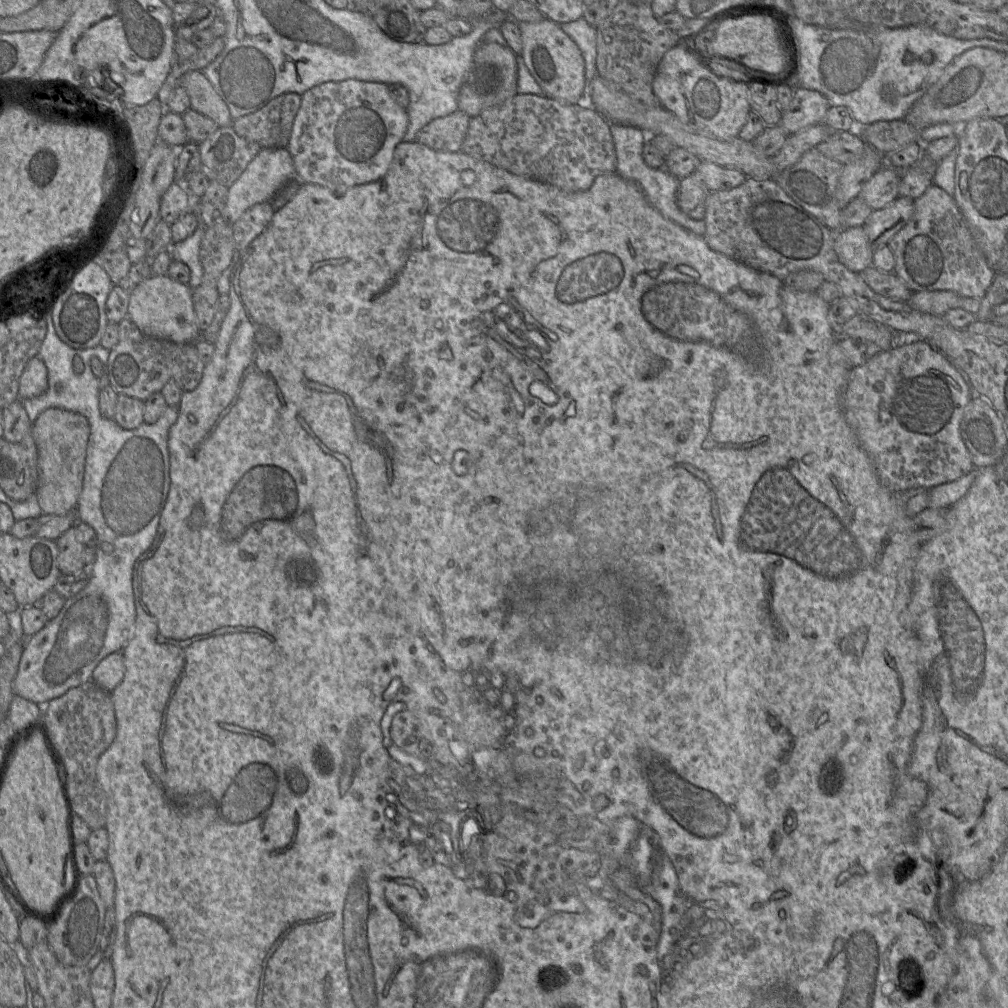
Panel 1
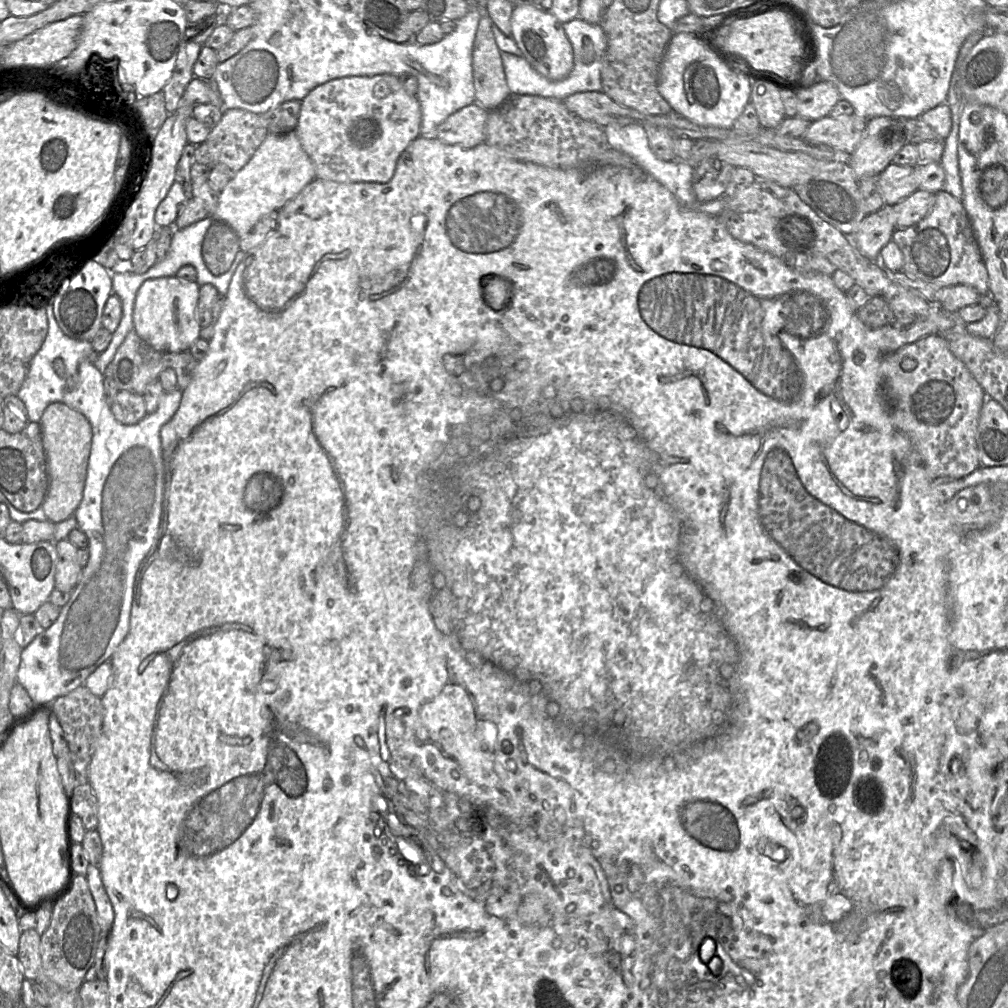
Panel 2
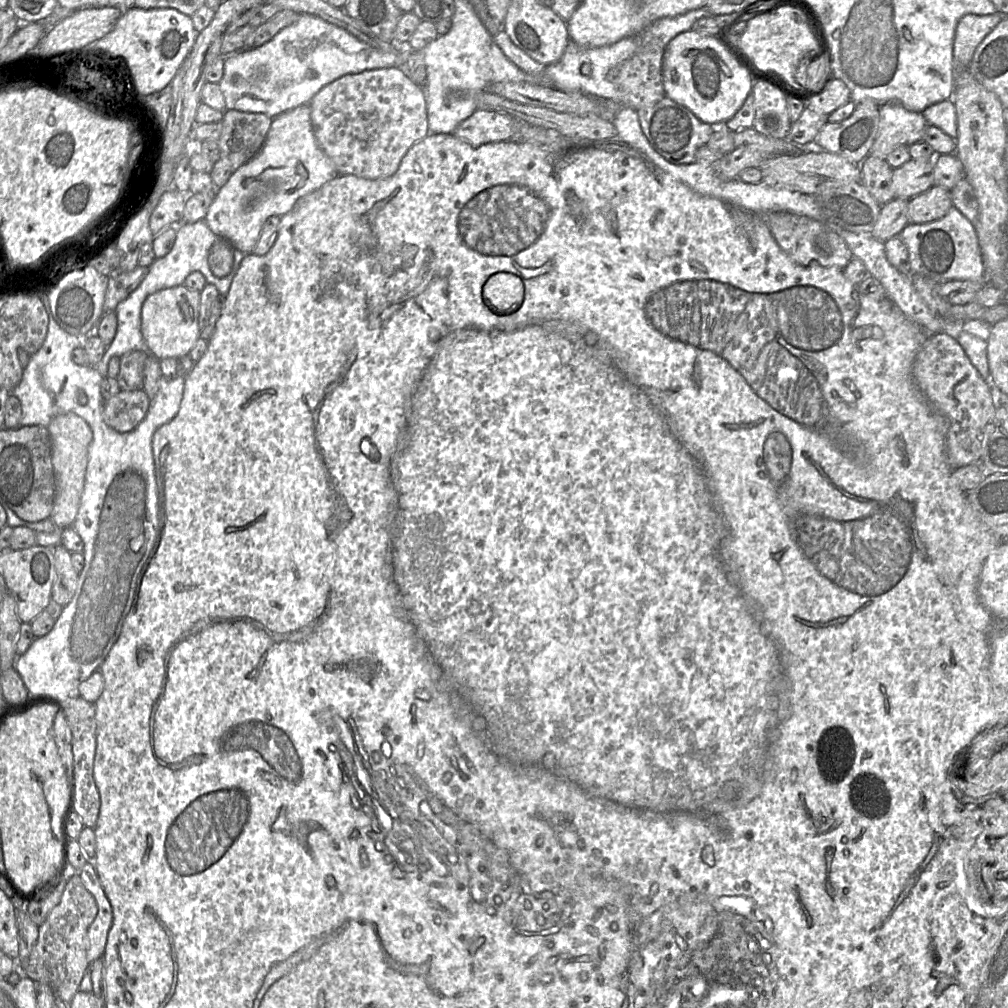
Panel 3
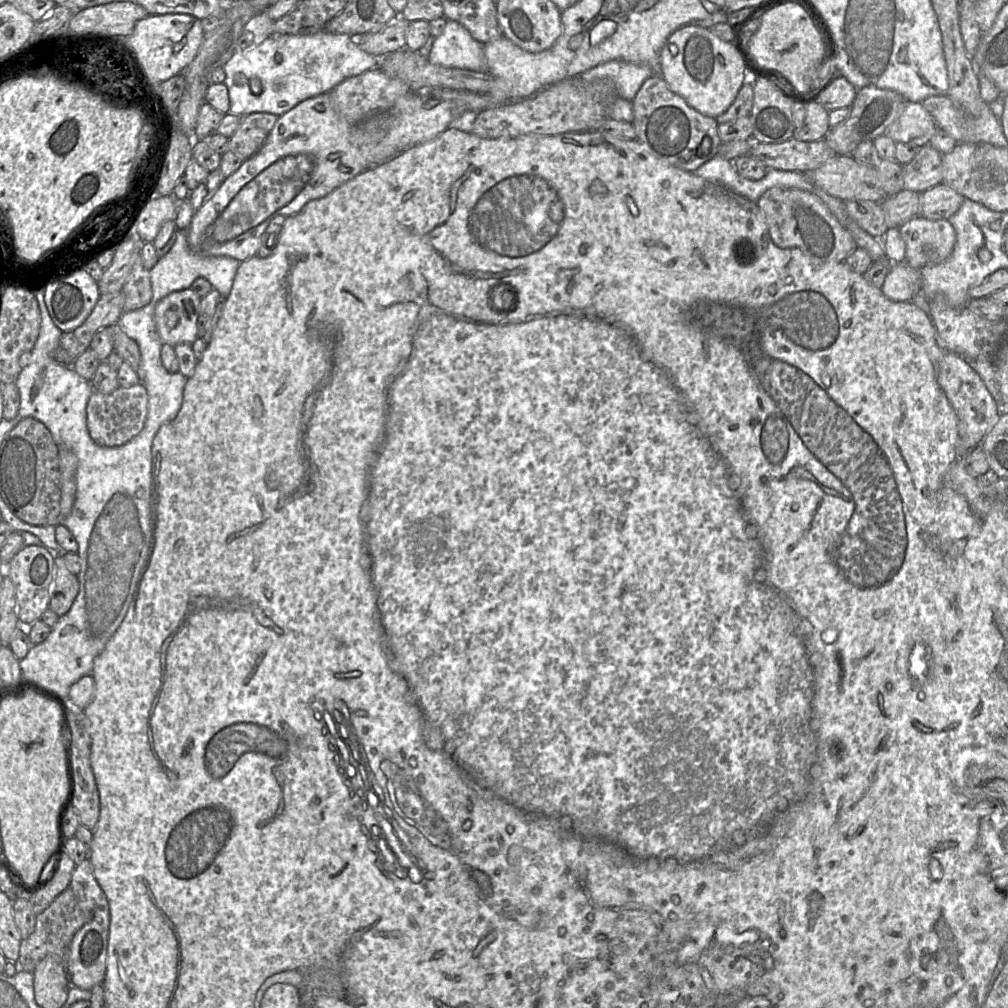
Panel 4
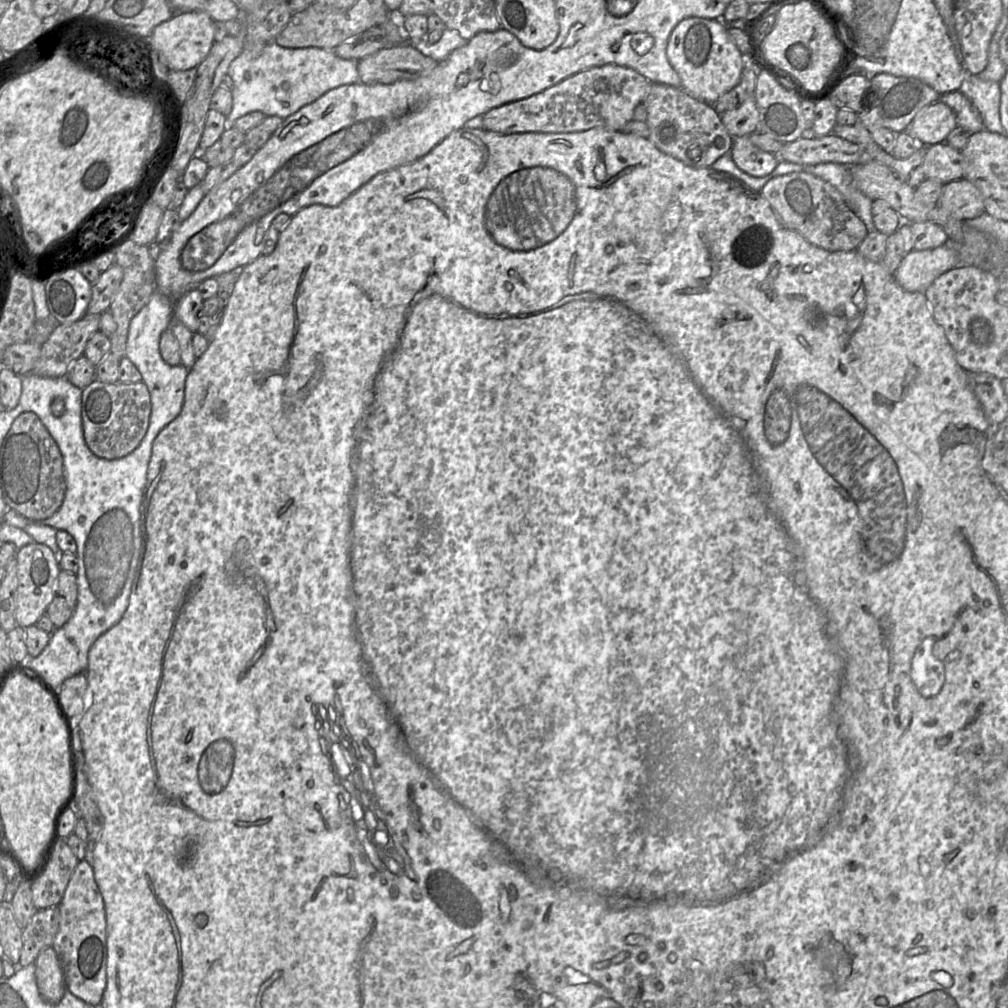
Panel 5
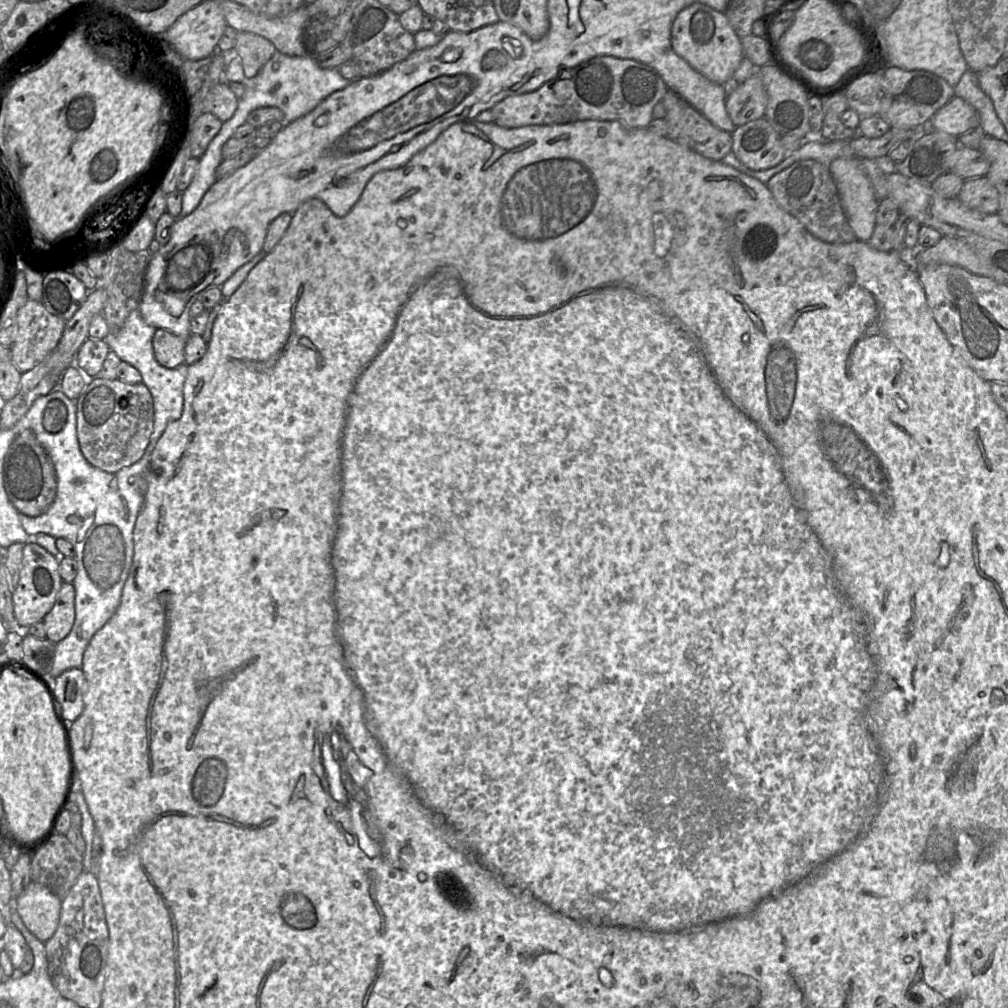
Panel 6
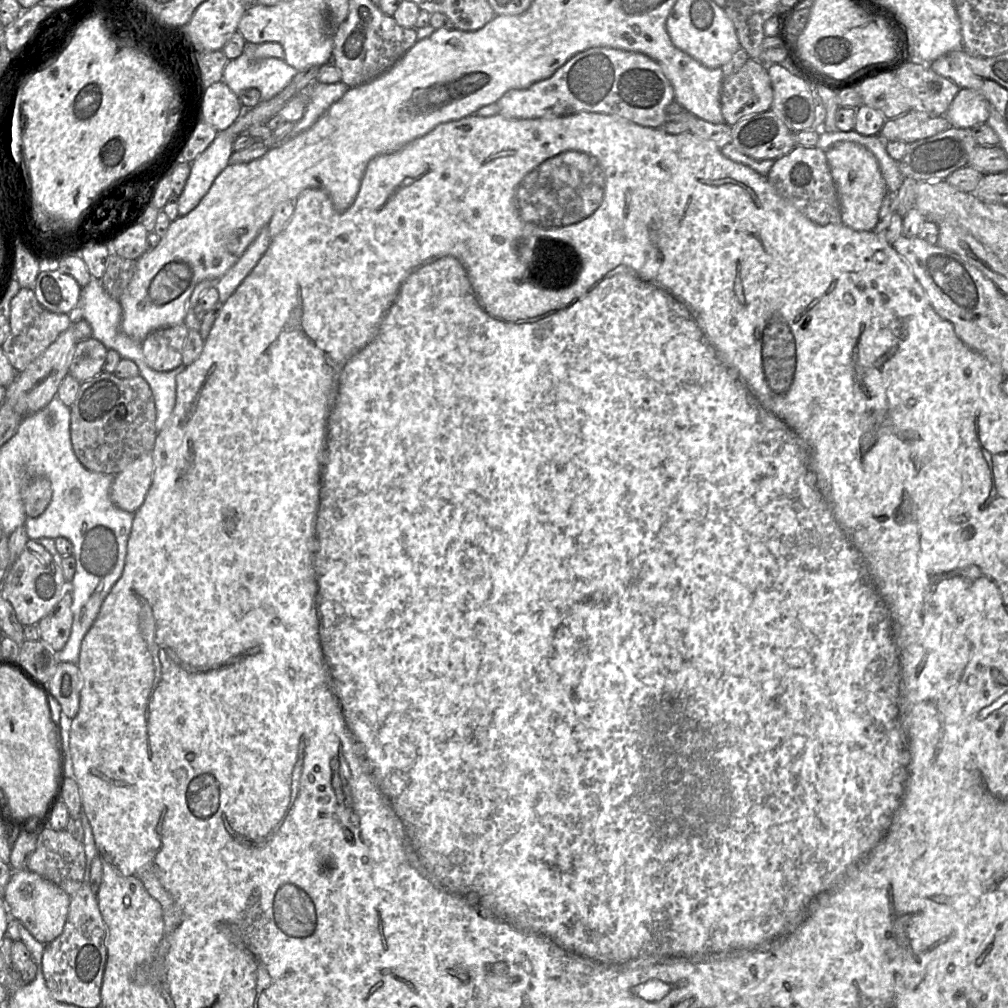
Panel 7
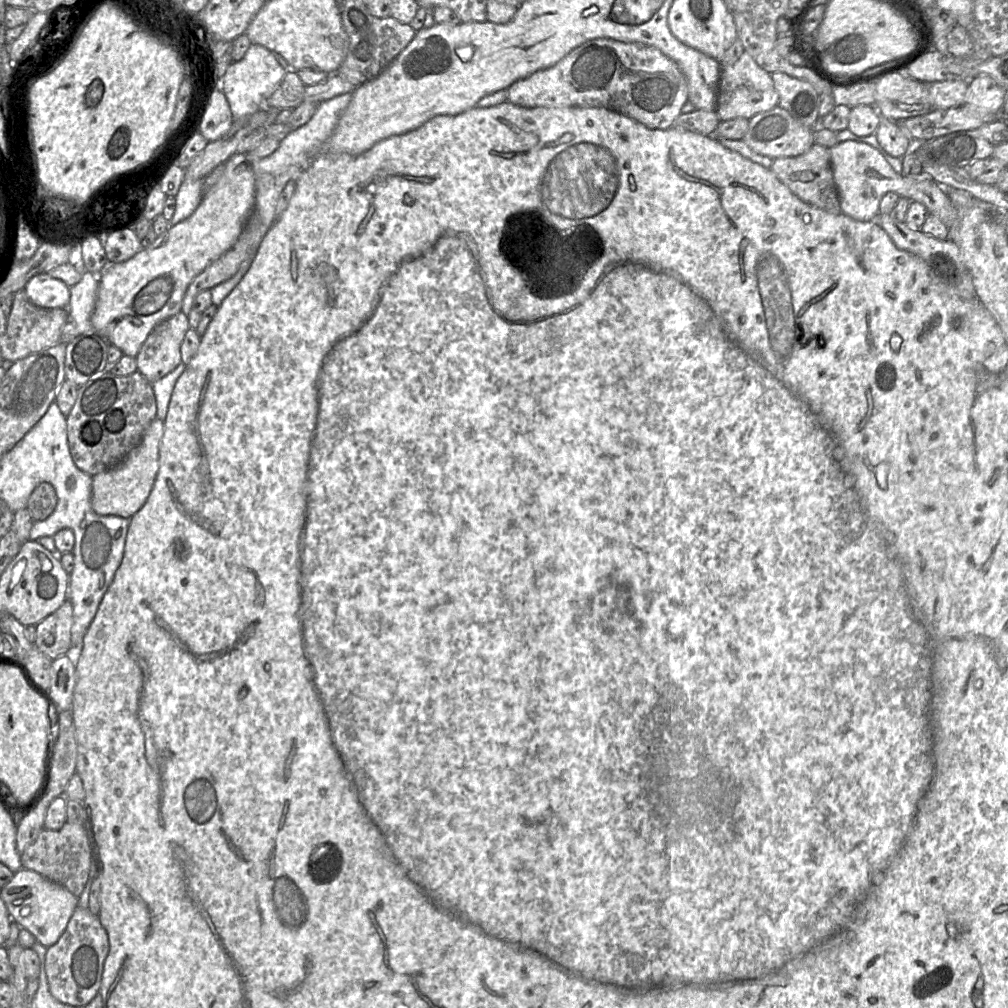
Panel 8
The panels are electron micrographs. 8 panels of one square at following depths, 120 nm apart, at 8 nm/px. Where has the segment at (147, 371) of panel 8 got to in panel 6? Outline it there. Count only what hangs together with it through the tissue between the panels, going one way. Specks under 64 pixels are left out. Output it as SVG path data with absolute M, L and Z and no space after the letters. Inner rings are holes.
M157 328L152 339L154 355L166 368L176 368L185 363L186 341L169 330Z

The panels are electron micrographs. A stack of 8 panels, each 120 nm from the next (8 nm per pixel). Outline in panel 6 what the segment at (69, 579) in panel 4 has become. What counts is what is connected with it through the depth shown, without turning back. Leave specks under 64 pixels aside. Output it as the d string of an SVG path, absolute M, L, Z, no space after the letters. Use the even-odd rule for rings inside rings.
M62 582L52 609L42 620L46 638L56 644L71 631L75 620L75 588L72 583Z

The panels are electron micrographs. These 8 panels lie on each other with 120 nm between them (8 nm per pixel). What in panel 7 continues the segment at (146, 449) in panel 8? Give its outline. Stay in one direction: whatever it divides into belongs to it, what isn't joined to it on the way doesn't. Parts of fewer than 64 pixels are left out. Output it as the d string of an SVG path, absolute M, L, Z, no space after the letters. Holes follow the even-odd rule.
M149 451L114 476L110 489L112 502L126 512L137 512L145 501L153 478L153 451Z

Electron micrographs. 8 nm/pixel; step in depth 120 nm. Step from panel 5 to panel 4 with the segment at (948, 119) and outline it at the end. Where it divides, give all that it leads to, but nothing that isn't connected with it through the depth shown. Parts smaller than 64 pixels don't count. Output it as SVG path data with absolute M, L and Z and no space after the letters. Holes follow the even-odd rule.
M906 101L897 119L887 128L887 135L896 143L911 142L920 147L928 145L938 127L922 102Z

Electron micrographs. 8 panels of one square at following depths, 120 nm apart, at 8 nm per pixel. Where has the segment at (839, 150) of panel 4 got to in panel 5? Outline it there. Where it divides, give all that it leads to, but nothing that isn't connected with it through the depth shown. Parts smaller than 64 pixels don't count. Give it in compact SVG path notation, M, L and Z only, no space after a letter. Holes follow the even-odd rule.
M877 73L870 77L870 86L876 93L872 100L871 91L864 96L864 109L857 114L858 123L869 131L885 127L895 133L903 132L910 125L915 115L925 106L939 101L940 94L925 82L906 76L895 76L889 73Z

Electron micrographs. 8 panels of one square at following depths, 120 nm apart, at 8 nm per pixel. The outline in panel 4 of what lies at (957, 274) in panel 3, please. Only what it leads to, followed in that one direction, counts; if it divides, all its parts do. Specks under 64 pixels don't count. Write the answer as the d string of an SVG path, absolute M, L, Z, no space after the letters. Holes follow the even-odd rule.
M916 216L899 227L906 245L905 262L920 270L944 262L952 253L956 233L949 220Z

